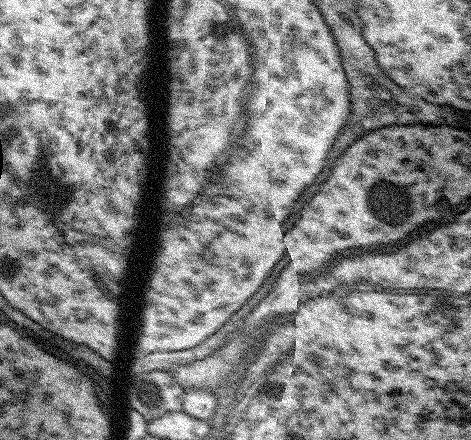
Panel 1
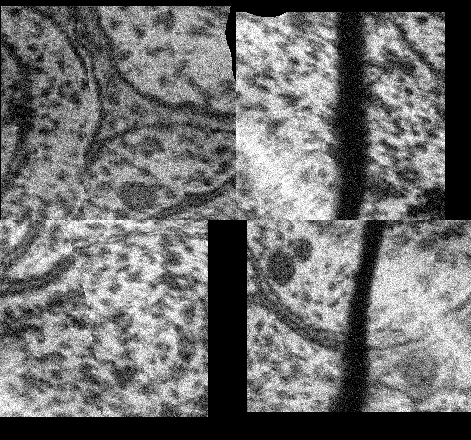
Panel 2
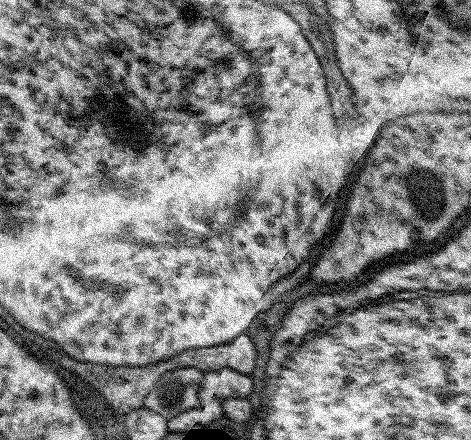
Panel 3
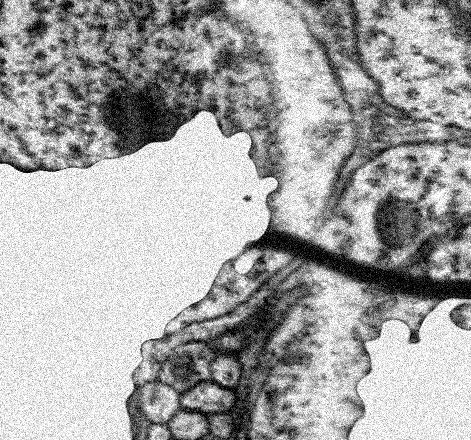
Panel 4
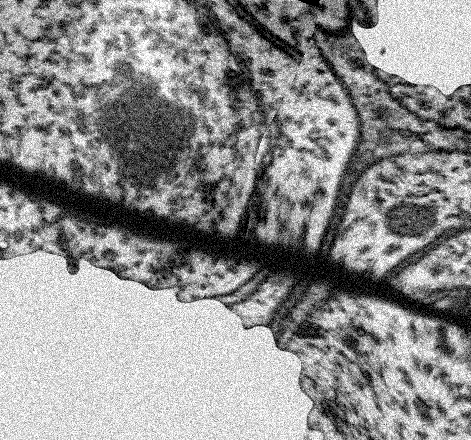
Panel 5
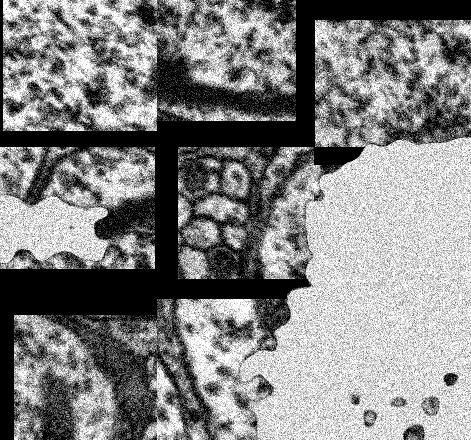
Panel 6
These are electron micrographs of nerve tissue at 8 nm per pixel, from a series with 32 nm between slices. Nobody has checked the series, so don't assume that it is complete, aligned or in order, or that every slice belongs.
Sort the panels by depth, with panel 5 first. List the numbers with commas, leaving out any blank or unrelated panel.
5, 1, 4, 3, 2, 6

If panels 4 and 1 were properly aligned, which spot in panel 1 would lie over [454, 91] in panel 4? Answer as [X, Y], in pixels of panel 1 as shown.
[449, 67]

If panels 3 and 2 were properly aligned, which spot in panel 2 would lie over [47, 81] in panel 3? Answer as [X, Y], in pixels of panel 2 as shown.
[310, 91]

